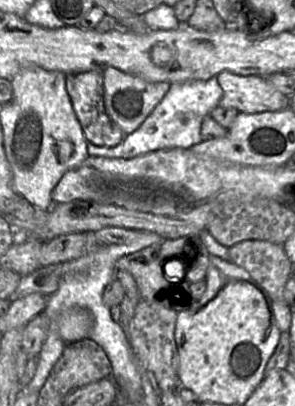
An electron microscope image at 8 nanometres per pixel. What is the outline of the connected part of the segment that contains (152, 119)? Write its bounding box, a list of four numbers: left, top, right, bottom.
[88,77,223,158]

